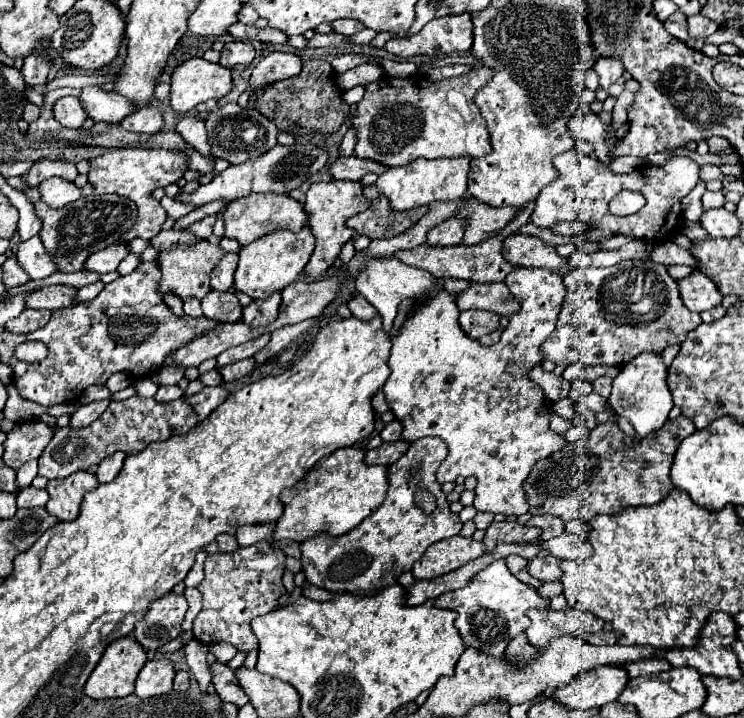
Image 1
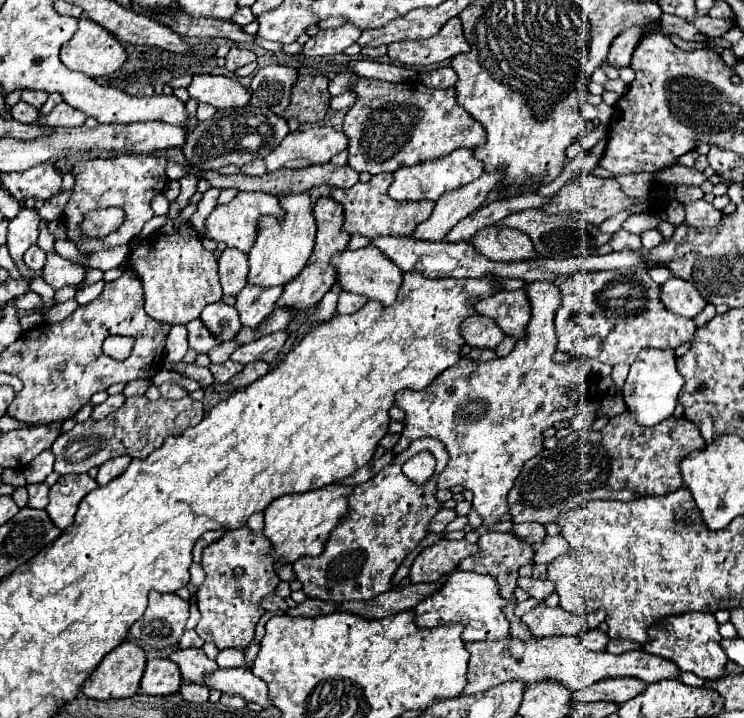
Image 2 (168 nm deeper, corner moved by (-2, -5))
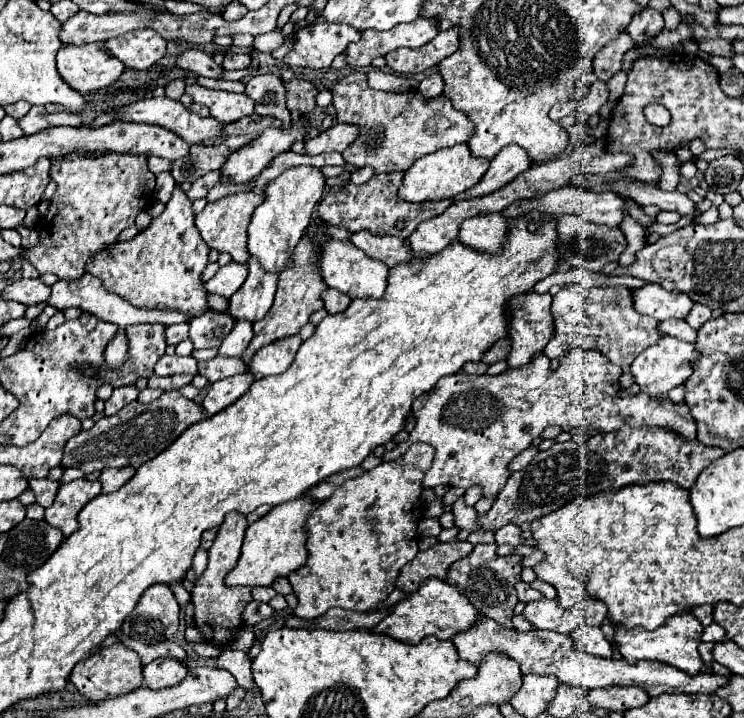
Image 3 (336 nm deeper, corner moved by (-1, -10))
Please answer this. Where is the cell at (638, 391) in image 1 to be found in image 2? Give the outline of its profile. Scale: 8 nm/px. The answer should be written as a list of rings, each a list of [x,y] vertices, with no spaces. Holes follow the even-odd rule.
[[[642,349],[638,353],[638,359],[630,365],[630,373],[624,383],[624,401],[626,401],[626,407],[632,413],[636,413],[636,419],[640,425],[652,427],[672,417],[672,411],[678,405],[678,393],[682,385],[684,385],[684,379],[676,369],[674,349],[666,349],[666,351]]]

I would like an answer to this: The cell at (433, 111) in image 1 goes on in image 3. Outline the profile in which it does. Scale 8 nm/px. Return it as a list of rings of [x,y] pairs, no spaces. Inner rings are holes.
[[[351,72],[343,80],[335,82],[333,106],[337,110],[337,122],[355,124],[359,128],[357,140],[343,152],[343,158],[353,168],[371,166],[375,174],[381,172],[407,172],[421,156],[437,152],[439,148],[465,144],[475,132],[473,122],[453,108],[449,98],[435,96],[425,98],[419,90],[407,92],[383,92],[373,90],[367,84],[363,72]]]

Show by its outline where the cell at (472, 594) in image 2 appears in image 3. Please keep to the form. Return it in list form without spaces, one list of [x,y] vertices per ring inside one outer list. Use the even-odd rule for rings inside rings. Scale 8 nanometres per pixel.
[[[429,578],[419,588],[419,592],[413,592],[405,600],[397,602],[391,608],[391,616],[381,620],[373,628],[373,632],[385,632],[389,636],[395,636],[401,642],[417,644],[429,634],[439,636],[441,640],[451,640],[455,634],[467,632],[479,620],[481,620],[481,612],[457,590],[457,586],[439,578]]]

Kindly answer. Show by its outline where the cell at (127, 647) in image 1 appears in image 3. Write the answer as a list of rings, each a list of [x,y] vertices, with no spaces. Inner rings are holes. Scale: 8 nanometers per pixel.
[[[113,644],[107,648],[99,648],[89,660],[79,662],[77,668],[73,670],[71,682],[89,702],[101,702],[101,700],[109,700],[115,696],[123,696],[123,694],[139,688],[143,684],[141,672],[143,672],[143,664],[141,664],[137,652],[127,648],[125,644]]]

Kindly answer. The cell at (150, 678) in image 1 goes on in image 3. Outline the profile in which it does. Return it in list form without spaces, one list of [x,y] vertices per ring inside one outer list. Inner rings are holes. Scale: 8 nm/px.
[[[157,658],[143,668],[145,686],[149,686],[151,690],[177,686],[185,676],[187,676],[187,666],[173,658]]]

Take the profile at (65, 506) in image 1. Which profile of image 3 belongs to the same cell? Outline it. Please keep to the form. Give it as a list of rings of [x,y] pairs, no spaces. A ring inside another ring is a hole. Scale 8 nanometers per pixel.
[[[85,478],[81,480],[73,480],[69,484],[61,484],[55,496],[53,506],[49,506],[45,510],[45,520],[59,528],[63,532],[63,536],[69,536],[71,532],[75,532],[79,528],[77,524],[77,514],[79,510],[97,494],[101,494],[101,484],[89,482]]]

